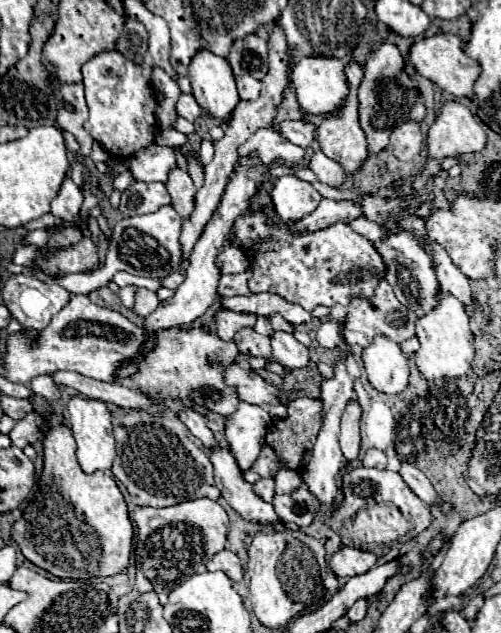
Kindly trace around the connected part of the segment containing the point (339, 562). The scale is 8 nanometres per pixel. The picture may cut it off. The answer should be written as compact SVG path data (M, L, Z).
M343 546L341 550L337 550L331 560L329 566L331 570L341 576L341 578L351 578L351 576L359 576L369 572L373 566L377 564L377 556L371 552L363 552L363 550L355 550L349 546Z

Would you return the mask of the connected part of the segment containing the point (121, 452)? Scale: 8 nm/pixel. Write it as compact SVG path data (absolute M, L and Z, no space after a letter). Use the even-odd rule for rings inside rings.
M161 404L161 414L149 414L147 410L117 408L111 414L113 436L117 442L117 458L113 462L113 476L123 482L131 500L137 506L163 508L185 500L211 498L221 494L213 482L213 466L205 456L205 450L189 436L189 430L179 416Z

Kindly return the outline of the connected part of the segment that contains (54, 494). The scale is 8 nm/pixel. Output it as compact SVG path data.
M51 412L43 418L45 438L43 438L43 474L39 482L39 502L31 504L31 508L23 510L25 530L21 530L21 538L17 540L23 556L35 566L47 570L55 578L63 580L91 580L105 578L123 572L129 566L133 526L127 516L127 504L113 480L107 472L85 474L75 458L75 440L69 426L63 420L63 414Z

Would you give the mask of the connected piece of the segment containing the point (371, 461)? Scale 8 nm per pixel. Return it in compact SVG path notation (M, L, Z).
M375 448L367 450L367 452L365 452L365 458L363 458L363 466L367 466L367 468L385 468L385 466L387 466L387 456L385 456L385 452L375 450Z

